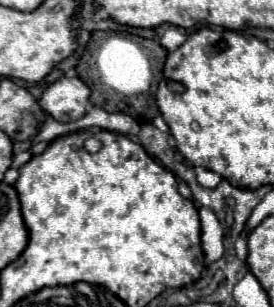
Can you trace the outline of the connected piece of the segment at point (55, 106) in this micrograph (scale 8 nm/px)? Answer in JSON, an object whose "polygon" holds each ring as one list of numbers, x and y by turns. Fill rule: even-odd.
{"polygon":[[62,76,44,90,40,106,56,120,70,122,84,116,88,100,90,88,78,76,74,78]]}

